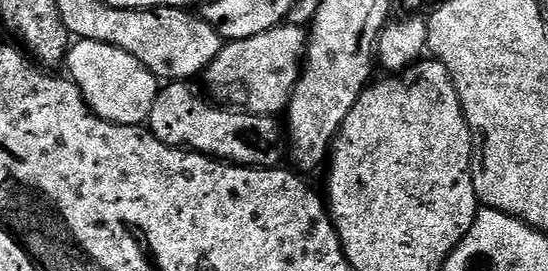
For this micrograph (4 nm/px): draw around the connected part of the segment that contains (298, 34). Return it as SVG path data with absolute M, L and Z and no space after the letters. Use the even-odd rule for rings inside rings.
M280 25L272 31L261 33L257 37L251 37L241 43L228 42L216 55L215 60L205 72L205 80L215 90L215 95L220 99L220 104L234 109L247 117L275 117L278 113L286 112L287 102L291 99L293 89L299 80L299 73L305 58L307 49L308 32L299 27L287 27Z

